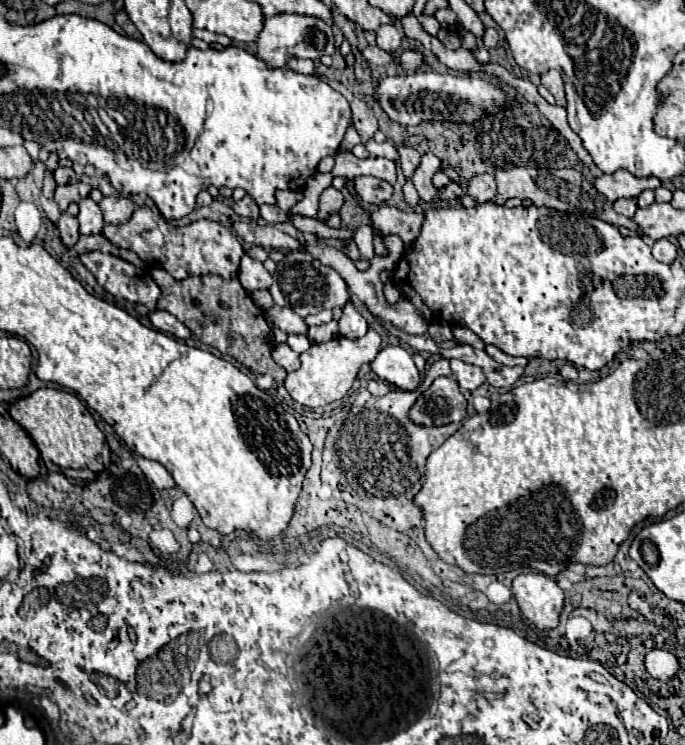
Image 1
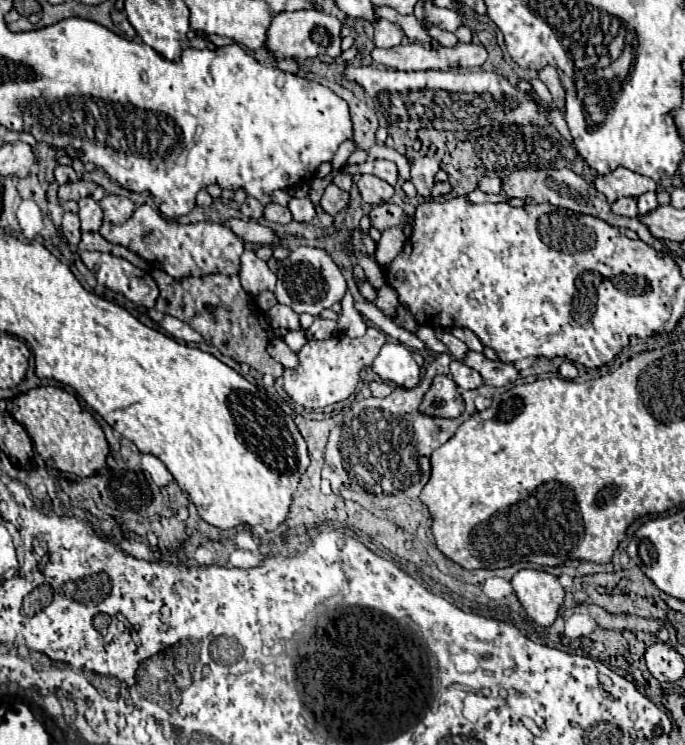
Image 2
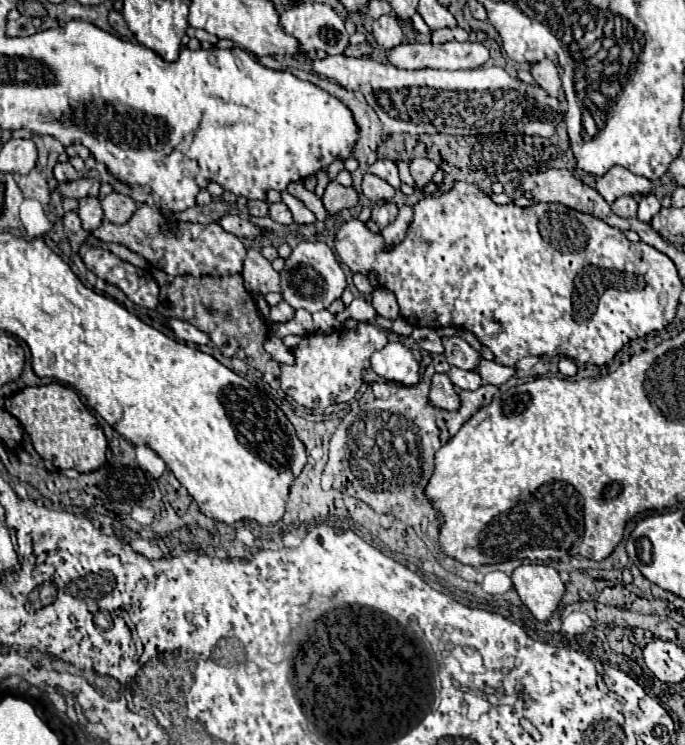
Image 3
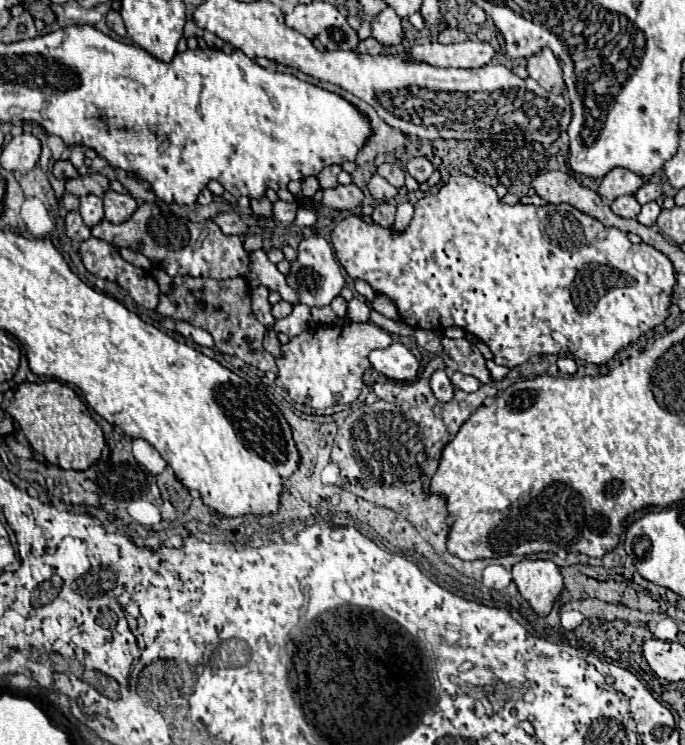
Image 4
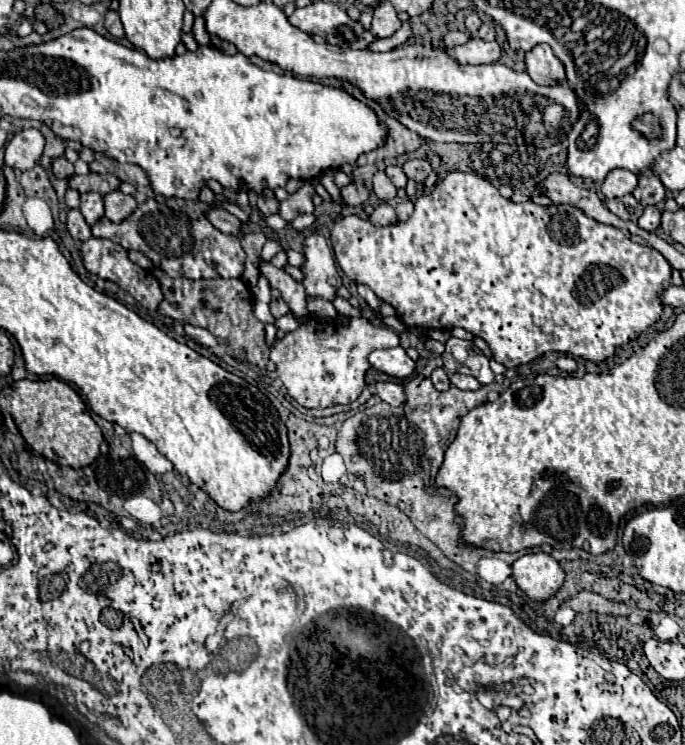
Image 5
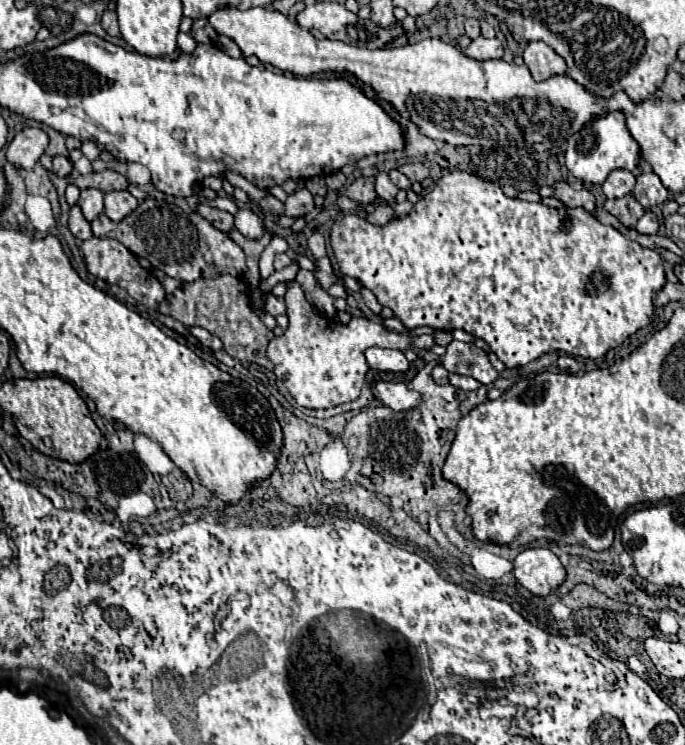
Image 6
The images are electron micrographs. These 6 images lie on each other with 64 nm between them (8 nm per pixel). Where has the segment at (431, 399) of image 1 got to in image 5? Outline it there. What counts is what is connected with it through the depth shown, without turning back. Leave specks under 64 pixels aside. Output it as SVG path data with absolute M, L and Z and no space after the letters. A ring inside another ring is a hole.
M436 368L436 370L432 372L432 384L434 384L438 390L448 390L450 380L448 380L448 374L444 372L444 368Z

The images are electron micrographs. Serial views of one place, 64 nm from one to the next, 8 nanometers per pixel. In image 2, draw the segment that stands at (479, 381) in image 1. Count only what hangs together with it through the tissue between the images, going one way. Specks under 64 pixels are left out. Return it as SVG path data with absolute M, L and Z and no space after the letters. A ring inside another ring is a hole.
M452 362L450 364L450 372L452 372L452 380L462 388L462 390L472 390L472 388L478 388L482 386L482 376L468 368L466 364L460 364L460 362Z

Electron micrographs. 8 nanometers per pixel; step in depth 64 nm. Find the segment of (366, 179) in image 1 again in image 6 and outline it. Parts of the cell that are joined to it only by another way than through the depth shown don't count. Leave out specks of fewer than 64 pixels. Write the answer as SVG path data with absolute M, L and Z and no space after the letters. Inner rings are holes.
M378 174L376 176L376 192L382 200L386 200L388 204L394 202L396 194L398 194L398 188L392 184L392 180L388 178L388 174Z

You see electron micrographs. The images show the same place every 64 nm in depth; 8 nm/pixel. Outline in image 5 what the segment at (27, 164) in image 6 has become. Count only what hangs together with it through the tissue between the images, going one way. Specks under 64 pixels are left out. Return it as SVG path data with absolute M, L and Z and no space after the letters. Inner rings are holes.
M36 128L16 132L6 146L6 156L4 156L6 166L18 170L30 170L40 160L44 152L44 144L46 140L42 132Z

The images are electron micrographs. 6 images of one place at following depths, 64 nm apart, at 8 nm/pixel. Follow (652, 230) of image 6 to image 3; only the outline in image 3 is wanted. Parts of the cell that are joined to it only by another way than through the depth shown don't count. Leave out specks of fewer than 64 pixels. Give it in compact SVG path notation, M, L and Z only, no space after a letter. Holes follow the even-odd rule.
M650 194L648 198L644 198L640 204L638 204L638 218L642 220L642 222L650 222L656 214L660 212L660 202L658 202L658 198L654 196L654 194Z

